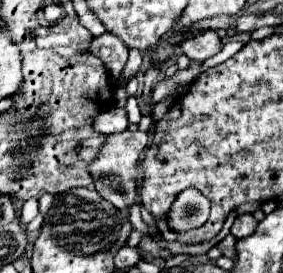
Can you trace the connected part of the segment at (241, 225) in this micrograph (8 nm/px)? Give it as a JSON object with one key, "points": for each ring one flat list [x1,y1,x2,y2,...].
{"points":[[241,214,241,216,237,216,237,220,235,220,233,226,231,226,231,234,233,234,235,238,251,236,253,230,255,230,255,224,257,224,257,220,255,220,251,214]]}

